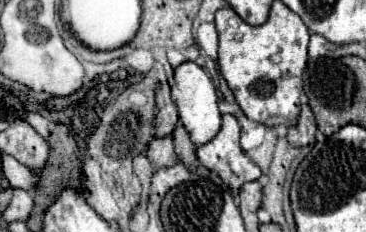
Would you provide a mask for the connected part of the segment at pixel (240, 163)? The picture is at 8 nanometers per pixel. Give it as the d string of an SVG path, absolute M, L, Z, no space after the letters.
M222 115L222 129L218 135L200 145L196 149L198 161L220 175L220 179L232 187L238 189L248 181L254 181L262 175L260 167L246 157L246 153L238 145L240 141L240 125L234 119L234 115Z

